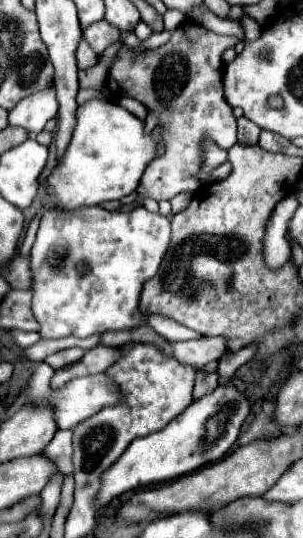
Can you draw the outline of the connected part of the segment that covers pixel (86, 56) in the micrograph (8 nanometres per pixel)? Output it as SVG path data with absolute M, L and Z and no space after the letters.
M84 38L81 39L76 50L76 62L79 70L90 69L92 65L98 63L98 55L92 51L92 47L86 43Z

